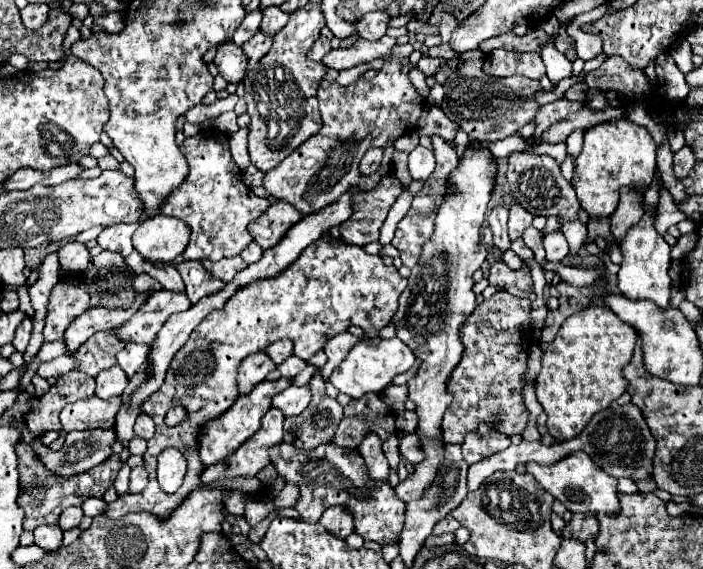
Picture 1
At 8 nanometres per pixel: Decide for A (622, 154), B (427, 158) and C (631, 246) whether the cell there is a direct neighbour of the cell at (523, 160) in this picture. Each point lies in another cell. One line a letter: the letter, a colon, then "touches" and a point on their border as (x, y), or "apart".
A: touches (575, 193)
B: apart
C: apart

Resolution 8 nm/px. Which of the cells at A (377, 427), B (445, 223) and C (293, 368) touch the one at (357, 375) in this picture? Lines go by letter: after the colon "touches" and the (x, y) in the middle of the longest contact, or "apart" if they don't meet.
A: touches (365, 394)
B: touches (407, 346)
C: apart

